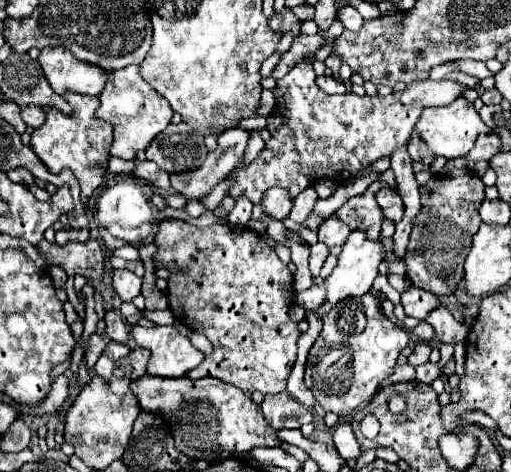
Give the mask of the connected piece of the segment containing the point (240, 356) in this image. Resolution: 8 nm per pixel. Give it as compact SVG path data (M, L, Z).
M177 219L161 221L159 233L155 235L157 255L155 265L163 265L167 269L181 269L169 277L167 299L173 315L185 327L203 333L211 345L213 353L205 357L205 361L185 373L187 377L217 377L251 395L259 391L263 395L275 395L287 391L287 377L295 363L295 343L299 339L297 323L291 321L289 309L295 299L293 275L287 265L281 263L275 249L267 245L263 235L249 229L247 225L231 225L221 223L205 229L191 227Z

